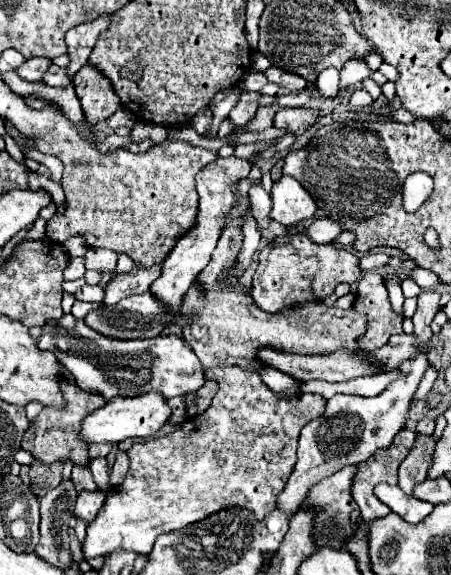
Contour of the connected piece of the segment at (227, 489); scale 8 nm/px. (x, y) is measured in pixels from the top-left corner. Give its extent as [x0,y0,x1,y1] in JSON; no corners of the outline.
[86,366,326,558]

